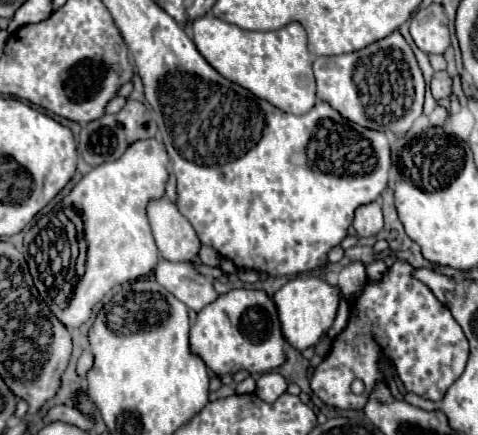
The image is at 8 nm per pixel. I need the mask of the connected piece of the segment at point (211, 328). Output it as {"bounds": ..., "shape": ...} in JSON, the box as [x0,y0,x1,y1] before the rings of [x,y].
{"bounds":[189,290,285,376],"shape":[[[231,290],[219,296],[213,304],[207,304],[189,332],[189,348],[197,354],[205,366],[217,376],[235,374],[239,370],[269,372],[285,362],[283,334],[273,300],[263,290]]]}

